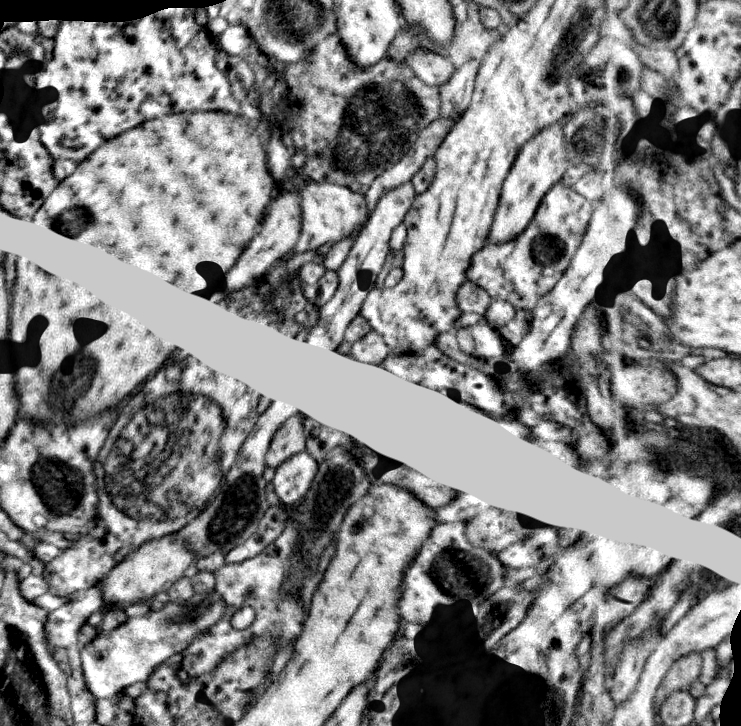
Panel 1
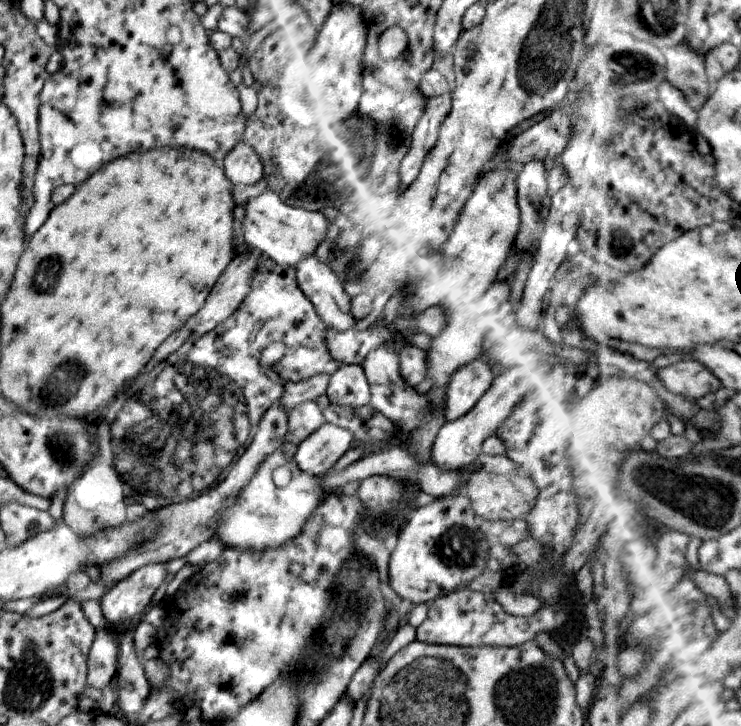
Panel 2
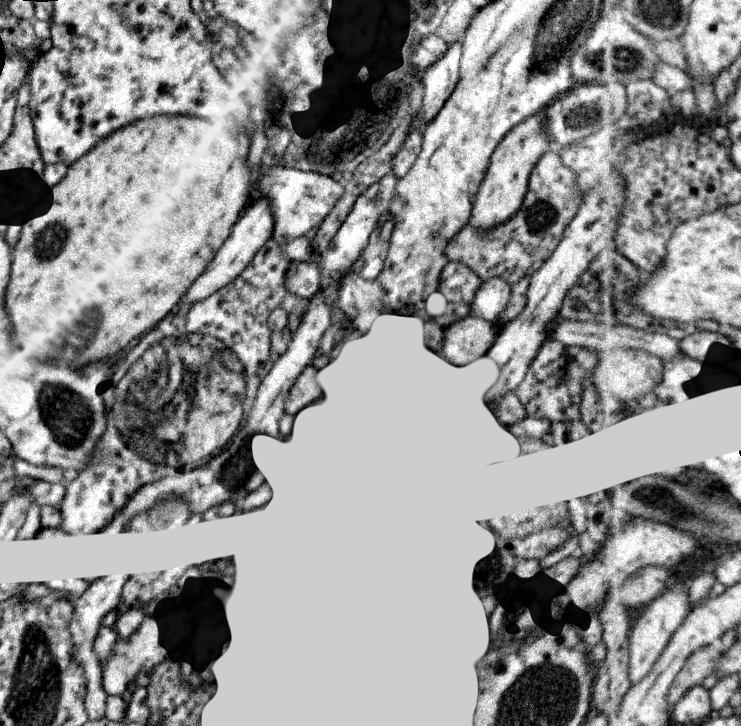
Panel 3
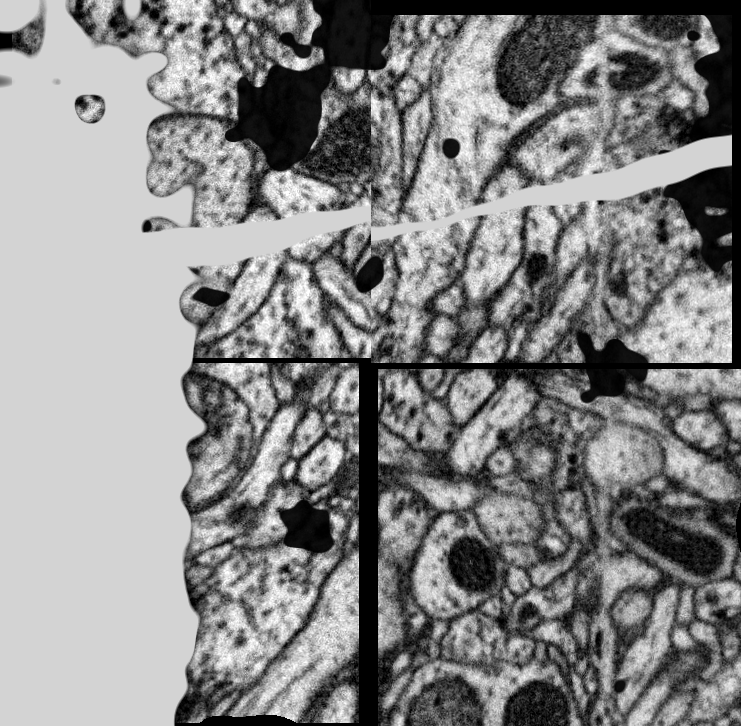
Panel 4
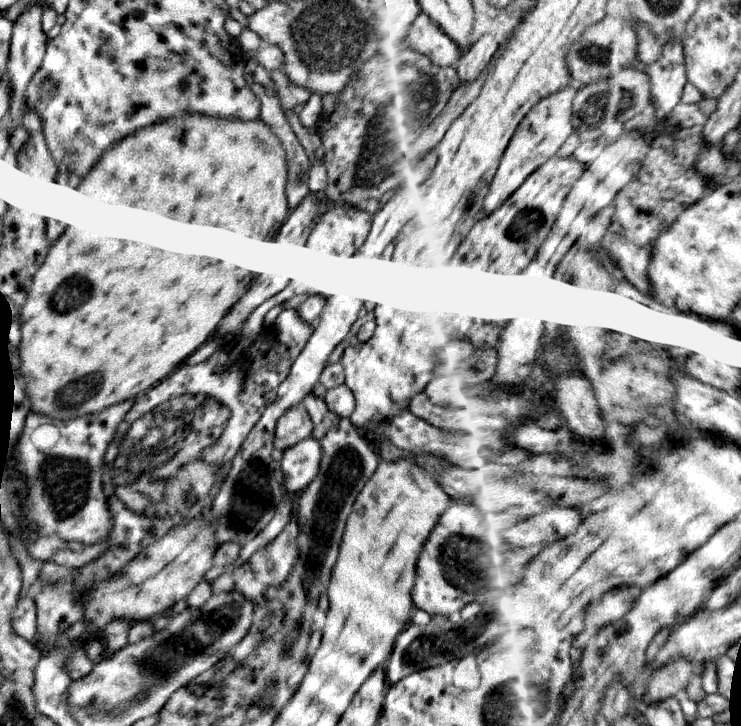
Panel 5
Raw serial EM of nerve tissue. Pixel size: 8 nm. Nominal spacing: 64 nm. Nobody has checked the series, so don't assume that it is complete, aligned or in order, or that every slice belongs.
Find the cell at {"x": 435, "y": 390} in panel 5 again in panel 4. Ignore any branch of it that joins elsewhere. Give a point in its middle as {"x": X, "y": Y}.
{"x": 467, "y": 393}

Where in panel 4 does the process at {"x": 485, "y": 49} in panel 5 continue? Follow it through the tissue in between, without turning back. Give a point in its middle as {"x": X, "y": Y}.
{"x": 415, "y": 121}

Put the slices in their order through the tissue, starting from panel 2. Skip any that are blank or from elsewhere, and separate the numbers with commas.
2, 4, 3, 1, 5

